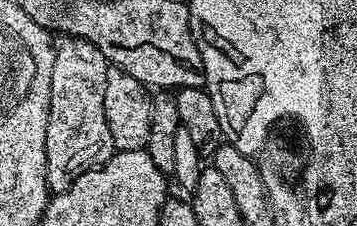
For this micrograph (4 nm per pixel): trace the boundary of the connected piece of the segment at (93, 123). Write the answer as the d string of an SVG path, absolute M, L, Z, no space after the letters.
M74 37L64 38L64 43L60 42L55 48L55 60L53 61L53 81L51 82L51 104L49 105L49 121L45 129L45 181L47 182L47 190L51 193L58 193L69 189L73 185L73 181L77 181L77 177L81 177L85 173L89 173L93 169L108 163L111 156L115 154L116 149L113 145L113 137L109 134L109 121L105 121L105 77L107 76L107 68L109 66L107 59L101 53L101 49L97 49L97 45L93 45L88 39L76 39Z

